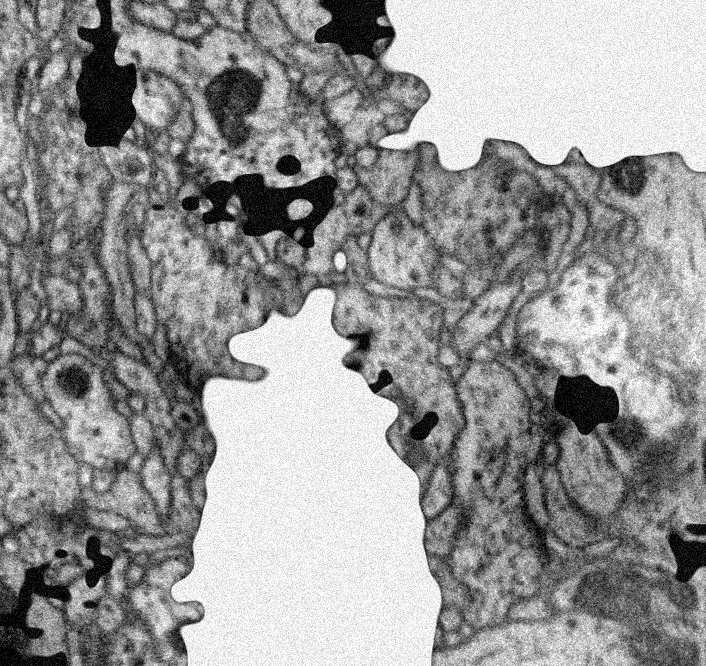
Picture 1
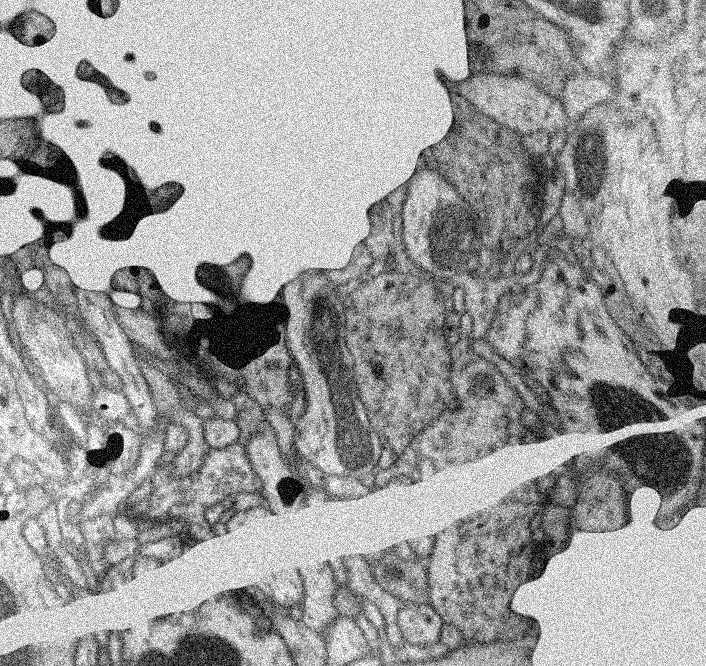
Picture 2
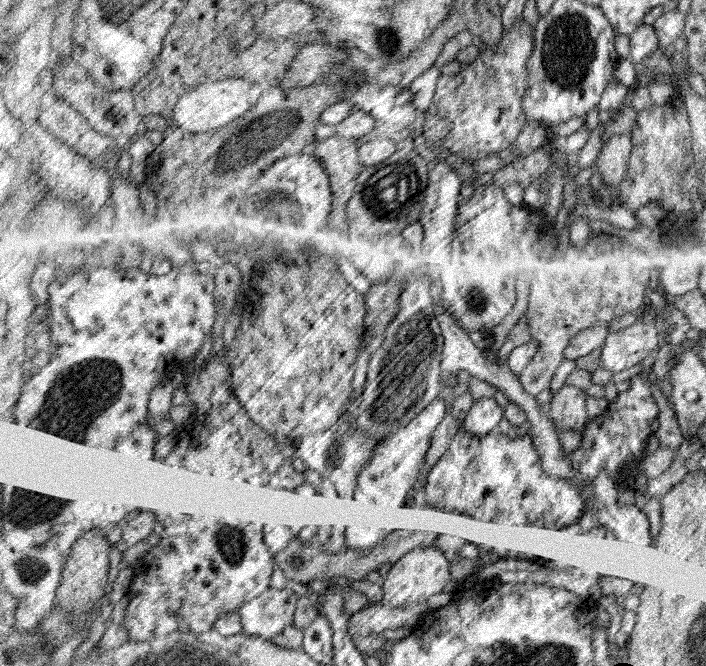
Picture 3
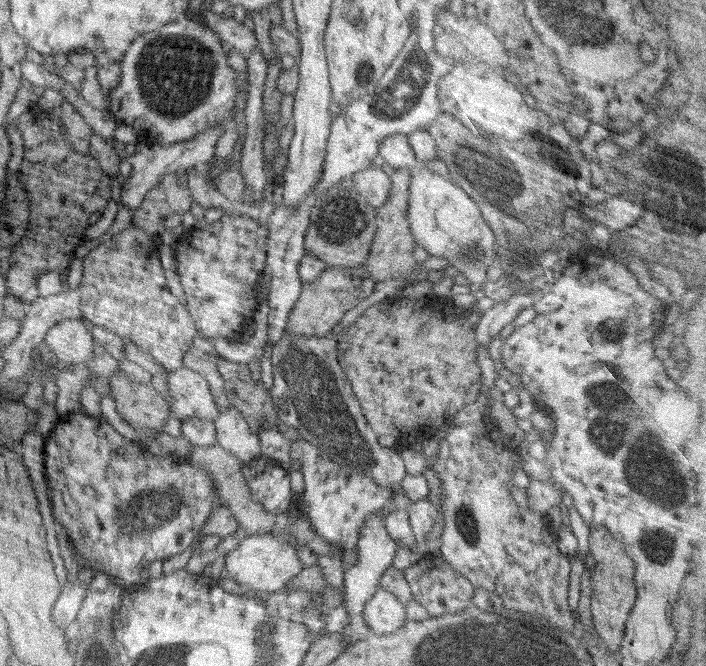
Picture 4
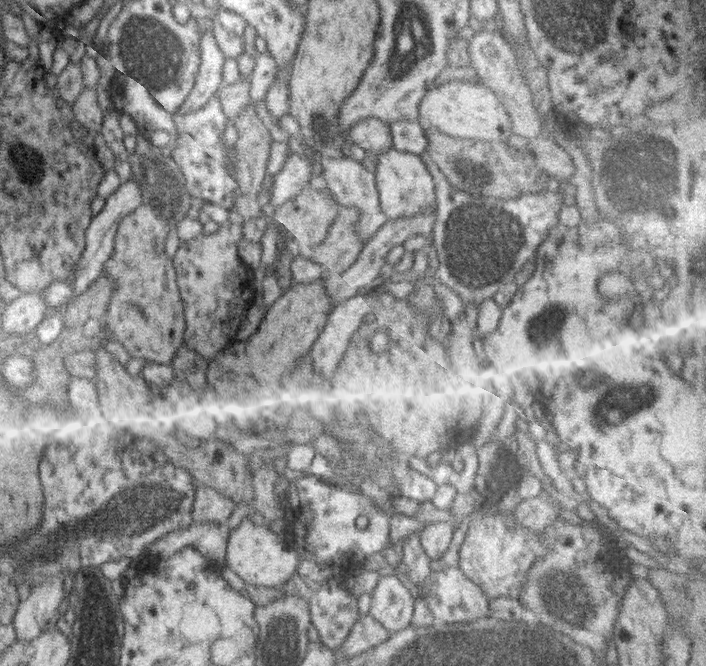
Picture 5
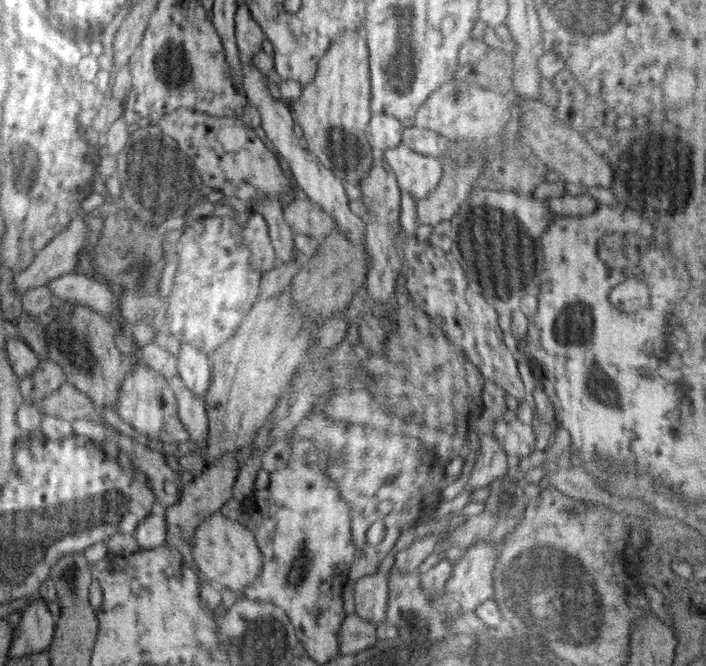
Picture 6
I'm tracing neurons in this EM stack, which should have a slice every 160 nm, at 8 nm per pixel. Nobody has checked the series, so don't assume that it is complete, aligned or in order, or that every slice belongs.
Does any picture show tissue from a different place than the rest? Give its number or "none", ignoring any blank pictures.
none

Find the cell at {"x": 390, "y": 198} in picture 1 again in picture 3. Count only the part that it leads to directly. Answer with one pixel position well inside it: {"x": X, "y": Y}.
{"x": 338, "y": 153}

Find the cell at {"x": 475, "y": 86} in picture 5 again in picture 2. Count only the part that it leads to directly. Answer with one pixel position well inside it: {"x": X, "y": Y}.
{"x": 515, "y": 103}

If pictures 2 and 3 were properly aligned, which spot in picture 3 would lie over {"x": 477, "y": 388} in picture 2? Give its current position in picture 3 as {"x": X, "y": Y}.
{"x": 214, "y": 380}

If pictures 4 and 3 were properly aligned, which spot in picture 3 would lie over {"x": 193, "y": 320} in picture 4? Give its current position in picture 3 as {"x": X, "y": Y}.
{"x": 513, "y": 303}

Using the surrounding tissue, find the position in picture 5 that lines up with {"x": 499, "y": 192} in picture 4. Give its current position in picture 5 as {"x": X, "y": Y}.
{"x": 459, "y": 172}

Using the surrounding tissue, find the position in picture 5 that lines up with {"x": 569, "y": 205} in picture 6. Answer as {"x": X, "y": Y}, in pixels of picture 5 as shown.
{"x": 557, "y": 203}

